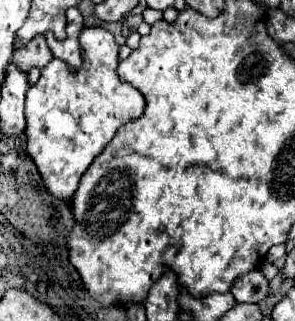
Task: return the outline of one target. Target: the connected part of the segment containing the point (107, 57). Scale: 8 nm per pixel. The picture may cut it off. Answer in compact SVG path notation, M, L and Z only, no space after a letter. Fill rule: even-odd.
M84 27L80 33L80 47L84 53L84 63L82 69L78 69L78 73L70 73L70 69L66 69L64 61L52 59L44 69L40 79L28 89L26 93L26 143L28 143L28 153L34 159L46 189L60 199L72 199L72 195L78 189L80 177L84 175L84 171L88 169L88 165L92 163L92 159L112 141L112 137L116 135L118 127L124 125L130 119L136 119L144 113L146 101L142 97L142 93L138 93L138 89L130 87L130 83L122 81L118 77L118 43L114 39L114 35L104 29L104 27Z

